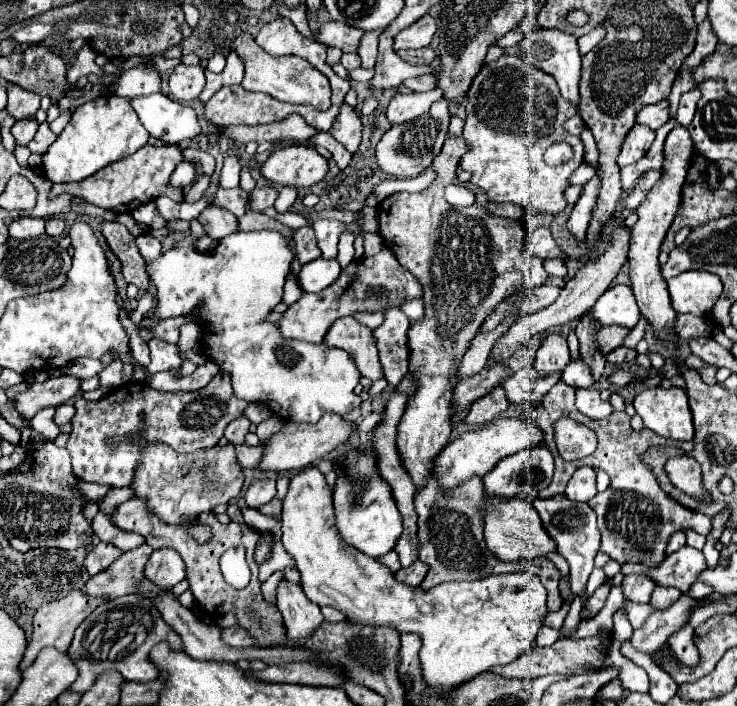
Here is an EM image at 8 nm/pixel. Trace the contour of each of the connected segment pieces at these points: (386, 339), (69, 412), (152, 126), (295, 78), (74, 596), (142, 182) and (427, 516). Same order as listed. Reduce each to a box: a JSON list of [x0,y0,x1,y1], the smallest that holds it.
[[375,308,411,386],[53,404,76,427],[131,92,201,144],[229,34,331,110],[21,590,103,670],[49,146,185,214],[415,478,563,612]]

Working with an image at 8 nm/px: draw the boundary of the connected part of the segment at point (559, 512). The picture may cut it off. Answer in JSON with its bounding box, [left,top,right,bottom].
[533,494,599,606]

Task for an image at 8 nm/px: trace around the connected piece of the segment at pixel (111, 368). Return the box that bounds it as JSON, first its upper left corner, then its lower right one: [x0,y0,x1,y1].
[99,360,123,392]

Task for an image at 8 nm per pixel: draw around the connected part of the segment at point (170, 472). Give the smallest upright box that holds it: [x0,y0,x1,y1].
[133,444,243,544]

